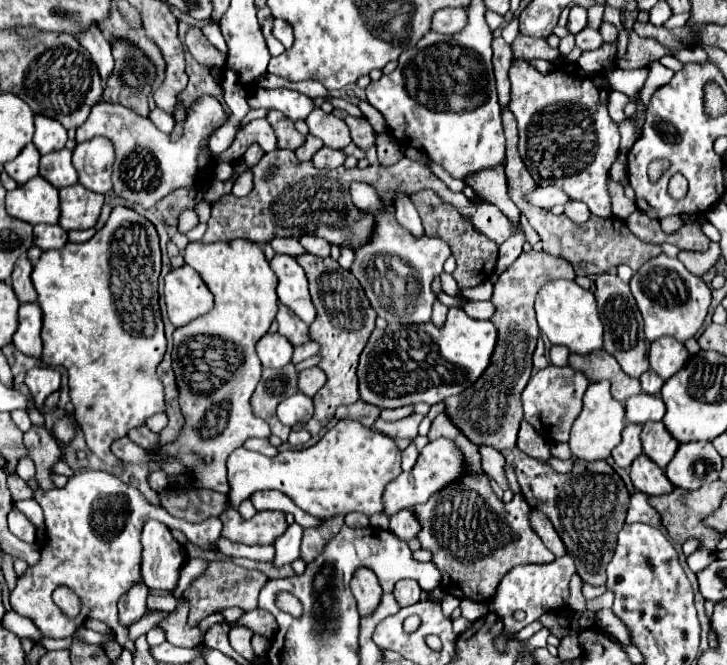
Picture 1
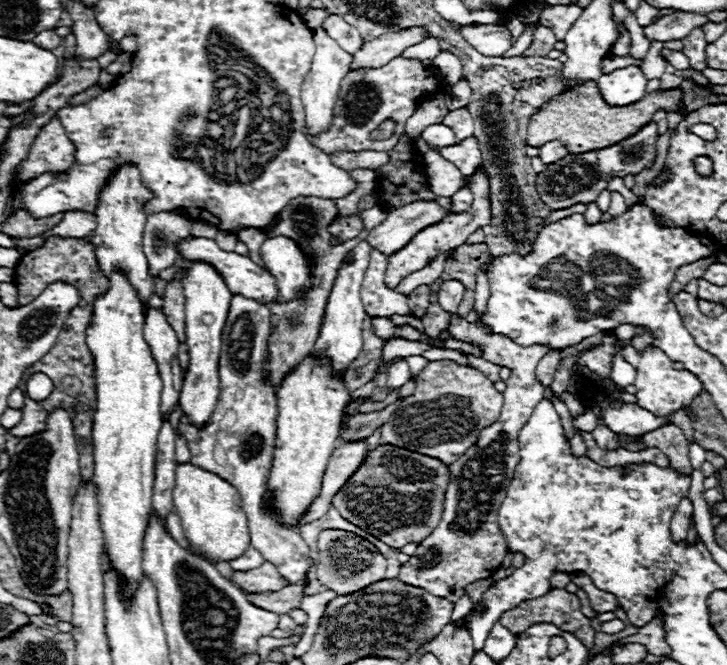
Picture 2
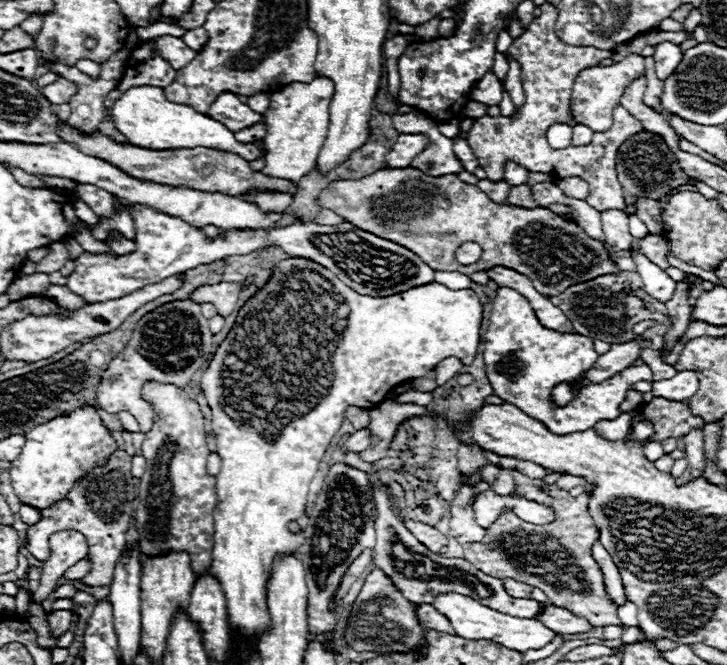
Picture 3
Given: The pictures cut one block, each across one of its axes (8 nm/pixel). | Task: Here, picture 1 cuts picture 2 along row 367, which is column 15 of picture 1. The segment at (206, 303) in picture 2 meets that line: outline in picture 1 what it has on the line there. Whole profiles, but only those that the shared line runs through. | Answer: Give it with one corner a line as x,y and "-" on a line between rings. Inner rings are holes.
34,176
6,194
6,212
28,224
58,224
58,190
42,176

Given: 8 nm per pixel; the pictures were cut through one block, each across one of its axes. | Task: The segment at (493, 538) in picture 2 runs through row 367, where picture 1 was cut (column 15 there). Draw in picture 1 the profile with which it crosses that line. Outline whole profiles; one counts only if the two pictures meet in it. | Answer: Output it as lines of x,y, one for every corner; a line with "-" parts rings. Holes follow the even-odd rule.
12,508
12,510
10,510
7,516
7,522
10,532
12,532
16,538
20,538
20,540
24,540
24,542
28,542
28,544
34,542
34,526
30,524
30,520
28,520
18,508

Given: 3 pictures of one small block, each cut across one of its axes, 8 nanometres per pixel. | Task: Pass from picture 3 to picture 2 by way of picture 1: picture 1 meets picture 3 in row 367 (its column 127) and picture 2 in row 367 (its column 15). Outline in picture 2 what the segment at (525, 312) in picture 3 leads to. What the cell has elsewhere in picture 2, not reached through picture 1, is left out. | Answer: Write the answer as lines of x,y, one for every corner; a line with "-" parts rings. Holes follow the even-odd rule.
604,344
598,350
586,352
584,356
580,356
578,364
588,366
590,370
594,370
600,376
610,376
610,368
612,368
612,358
614,358
614,348
612,344

